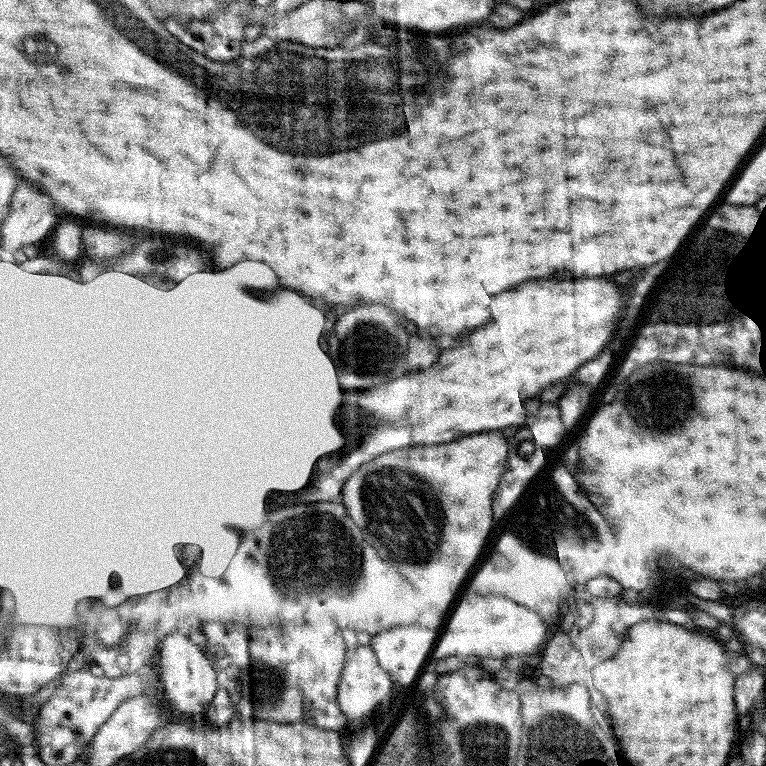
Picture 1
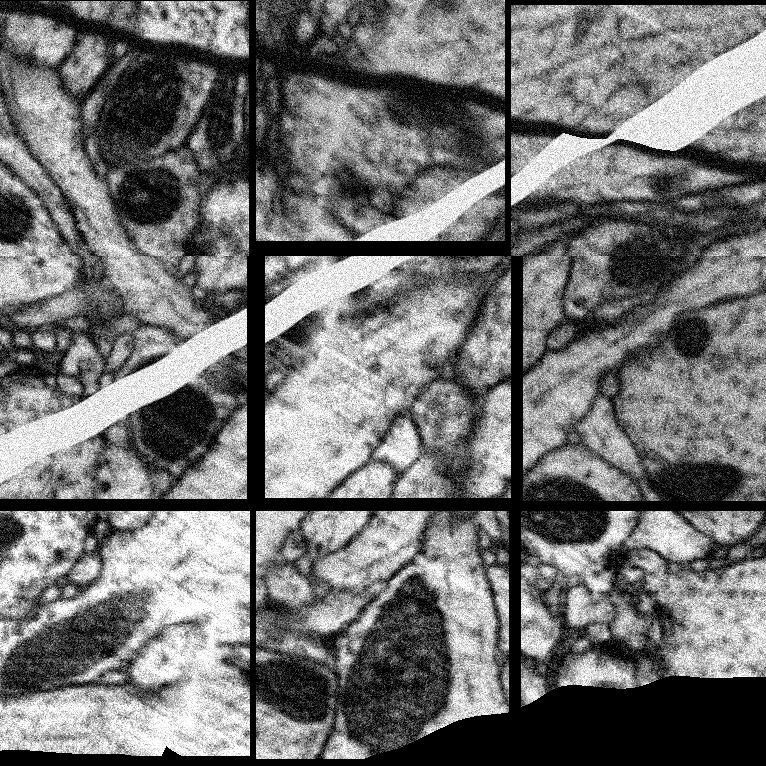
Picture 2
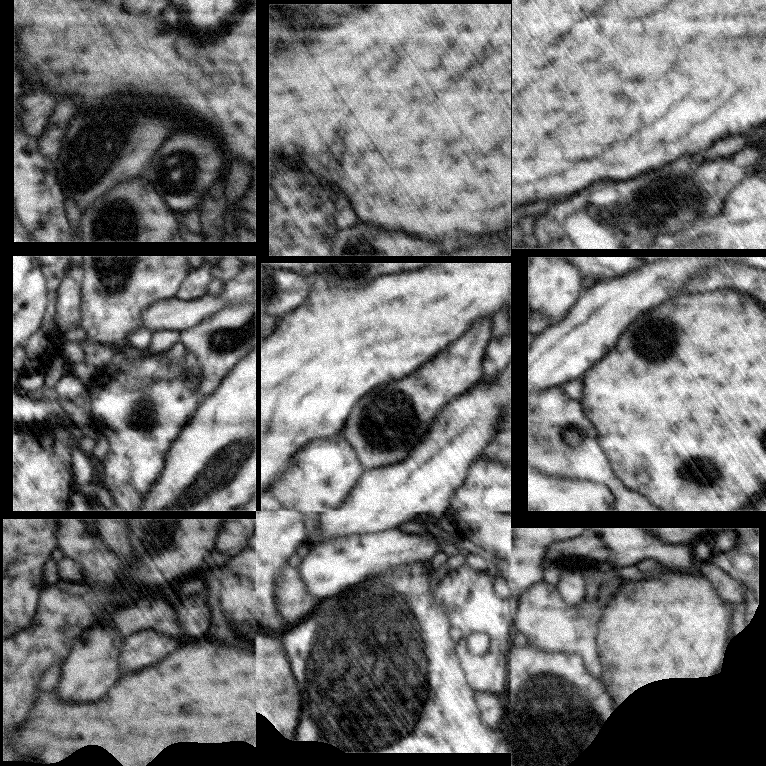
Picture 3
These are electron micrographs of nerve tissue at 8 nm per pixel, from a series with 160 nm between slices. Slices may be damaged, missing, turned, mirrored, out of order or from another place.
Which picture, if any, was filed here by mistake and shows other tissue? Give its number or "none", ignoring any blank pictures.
none

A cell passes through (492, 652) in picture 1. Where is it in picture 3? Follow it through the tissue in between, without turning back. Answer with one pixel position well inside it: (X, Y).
(332, 566)

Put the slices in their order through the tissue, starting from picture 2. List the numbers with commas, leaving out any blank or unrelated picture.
2, 3, 1

